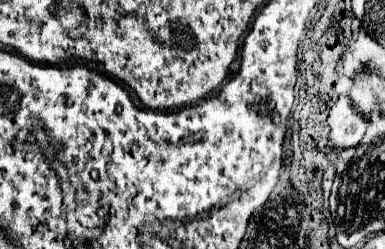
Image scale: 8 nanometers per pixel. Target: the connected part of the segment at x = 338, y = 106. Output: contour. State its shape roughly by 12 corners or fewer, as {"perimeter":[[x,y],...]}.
{"perimeter":[[348,97],[328,111],[330,147],[350,149],[360,143],[368,121]]}

